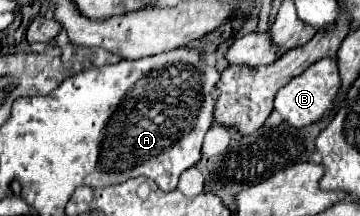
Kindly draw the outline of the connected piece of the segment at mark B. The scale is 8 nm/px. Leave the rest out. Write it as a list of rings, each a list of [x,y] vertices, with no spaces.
[[[323,58],[311,64],[303,74],[295,76],[287,86],[283,86],[275,96],[275,110],[295,128],[309,126],[321,120],[325,114],[333,112],[337,94],[341,90],[341,76],[335,58]]]

